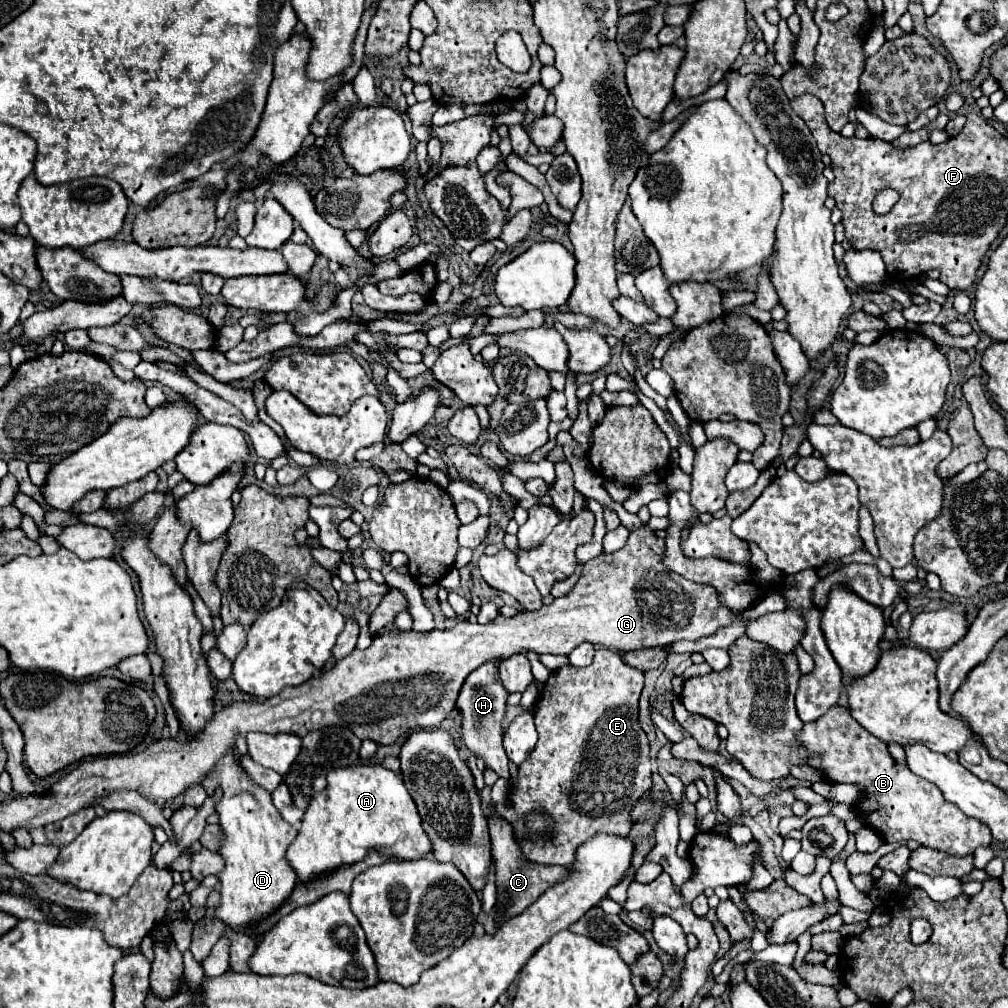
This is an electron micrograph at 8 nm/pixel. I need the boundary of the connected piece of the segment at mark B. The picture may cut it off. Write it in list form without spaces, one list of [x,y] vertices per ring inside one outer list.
[[[838,704],[820,720],[804,724],[800,742],[810,754],[808,764],[820,768],[828,780],[860,786],[862,796],[854,808],[866,826],[878,832],[884,842],[916,840],[926,848],[942,850],[950,856],[968,856],[974,854],[976,848],[992,844],[992,834],[980,820],[960,812],[932,782],[908,772],[906,766],[896,766],[888,746],[868,734],[868,730],[850,716],[848,708]]]

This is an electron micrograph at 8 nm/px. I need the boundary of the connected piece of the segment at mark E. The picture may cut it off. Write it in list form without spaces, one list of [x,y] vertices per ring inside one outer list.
[[[598,648],[594,662],[586,668],[566,666],[552,672],[544,692],[538,696],[534,722],[540,734],[536,748],[526,762],[518,768],[518,784],[512,798],[512,806],[518,814],[530,814],[528,828],[538,832],[546,826],[540,816],[532,816],[534,810],[544,810],[554,820],[556,836],[552,840],[528,840],[522,842],[522,854],[530,862],[572,866],[578,844],[584,844],[596,834],[628,836],[632,822],[630,810],[638,798],[652,786],[650,778],[650,746],[644,730],[638,724],[638,698],[644,688],[644,672],[624,662],[624,652],[612,652],[612,648]]]

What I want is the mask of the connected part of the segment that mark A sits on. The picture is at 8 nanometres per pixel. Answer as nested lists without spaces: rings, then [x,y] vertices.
[[[362,764],[336,768],[328,772],[326,790],[312,796],[286,860],[298,880],[306,884],[340,866],[364,860],[372,850],[398,860],[416,860],[432,854],[432,842],[422,828],[412,796],[392,770]]]

